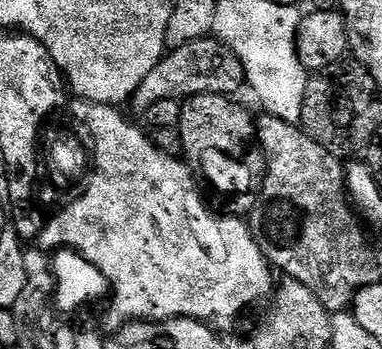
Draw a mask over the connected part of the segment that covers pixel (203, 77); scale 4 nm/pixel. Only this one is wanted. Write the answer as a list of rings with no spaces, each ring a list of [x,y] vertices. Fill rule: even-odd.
[[[207,35],[200,37],[186,46],[178,47],[165,52],[160,62],[142,79],[138,91],[130,99],[137,111],[143,111],[154,107],[162,99],[183,102],[190,97],[197,97],[203,93],[222,93],[225,95],[236,95],[241,88],[245,88],[244,68],[234,55],[234,51],[226,48],[221,41],[217,41],[215,36]]]

